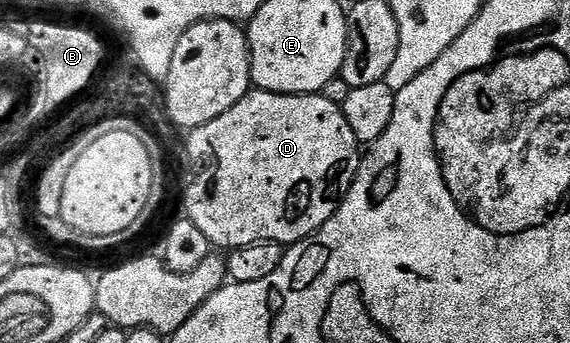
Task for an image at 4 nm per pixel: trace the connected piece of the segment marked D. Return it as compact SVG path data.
M251 89L239 103L232 105L232 109L228 109L228 113L220 113L220 117L208 121L208 125L193 128L189 135L190 159L192 162L198 163L198 172L195 173L194 180L191 181L190 188L186 191L184 215L185 218L195 223L215 248L233 249L253 243L281 243L283 245L299 243L301 239L310 236L313 231L319 231L324 225L324 221L328 221L328 217L332 217L332 213L336 213L336 209L342 203L348 189L354 184L358 167L362 164L363 152L360 150L358 138L356 133L352 133L352 128L349 127L341 106L328 101L320 93L316 95L277 95L271 91Z

